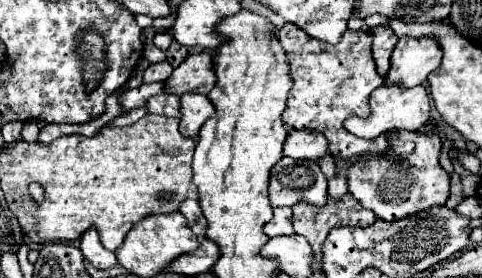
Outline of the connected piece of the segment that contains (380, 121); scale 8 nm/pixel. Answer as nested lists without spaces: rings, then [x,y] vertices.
[[[382,85],[370,95],[370,109],[372,109],[370,117],[366,119],[350,117],[344,121],[344,127],[350,129],[350,133],[364,139],[374,139],[388,129],[420,131],[428,123],[428,103],[430,103],[430,93],[424,85],[412,87],[412,89],[406,89],[402,85]]]

